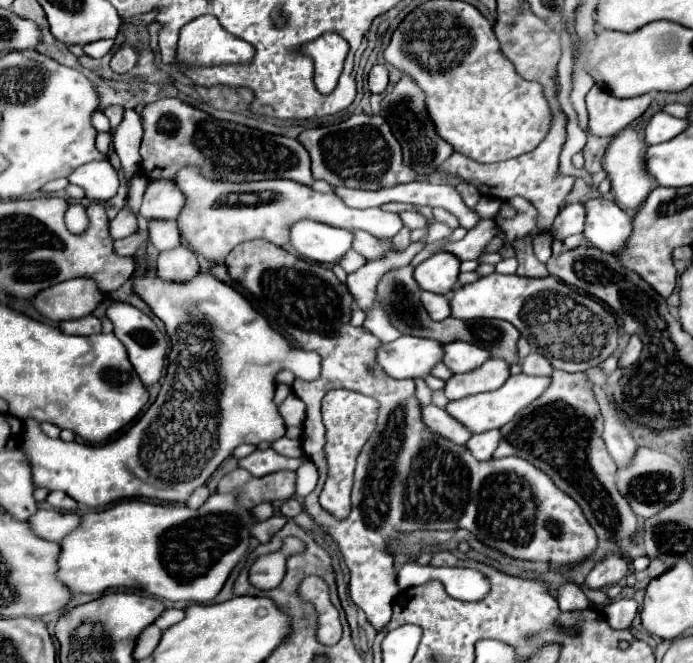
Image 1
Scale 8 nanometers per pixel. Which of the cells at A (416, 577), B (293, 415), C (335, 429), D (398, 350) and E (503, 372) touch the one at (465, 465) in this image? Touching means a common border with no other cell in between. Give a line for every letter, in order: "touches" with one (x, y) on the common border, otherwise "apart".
A: touches (397, 583)
B: touches (304, 404)
C: touches (357, 456)
D: touches (386, 371)
E: apart

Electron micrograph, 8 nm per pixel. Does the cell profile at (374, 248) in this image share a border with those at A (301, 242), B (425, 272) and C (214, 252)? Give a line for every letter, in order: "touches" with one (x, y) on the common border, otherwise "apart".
A: touches (354, 239)
B: apart
C: touches (367, 233)

